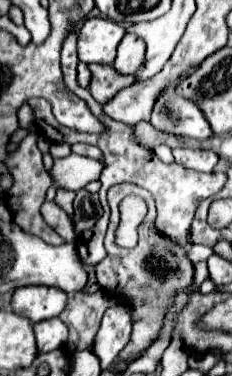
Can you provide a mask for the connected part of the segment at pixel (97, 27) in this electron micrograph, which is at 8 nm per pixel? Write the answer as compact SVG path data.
M87 18L77 38L77 56L81 62L111 64L125 28L109 18Z

